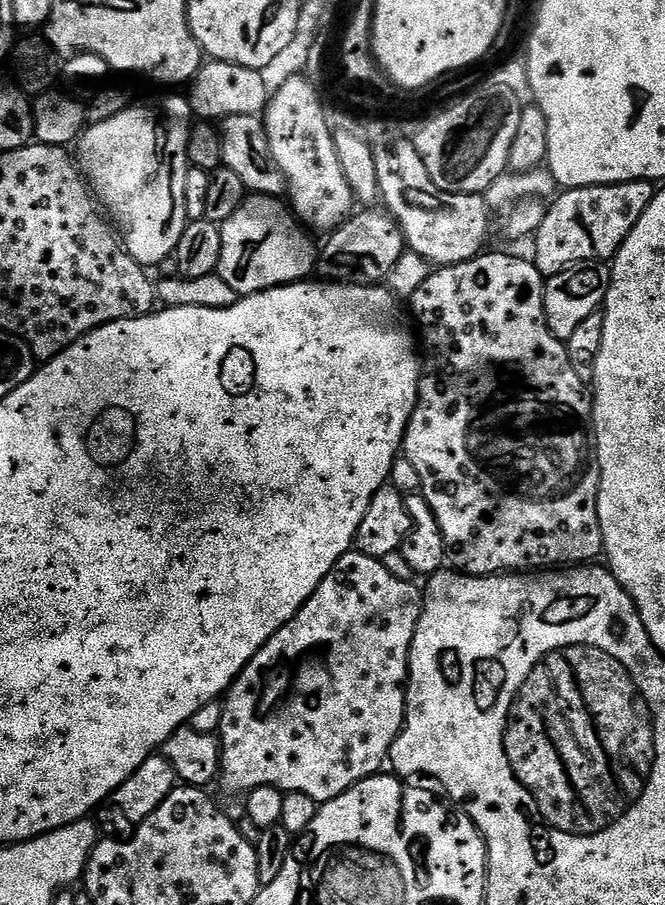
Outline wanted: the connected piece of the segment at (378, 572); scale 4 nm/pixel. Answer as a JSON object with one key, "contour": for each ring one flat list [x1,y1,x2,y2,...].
{"contour":[[350,550,344,557,342,557,336,565,330,570,330,574,326,574,326,578,322,578,322,582,318,586,318,590,314,590,314,594,307,602,298,610,298,614,294,614,294,618,290,622,286,622,286,626,282,626,278,631,270,637,264,645,257,650,254,658,248,663,244,669,238,674,238,678,232,683,231,688,228,689,226,695,223,697,222,703,224,709,222,710,222,720,220,722,220,731,218,739,220,742,220,774,218,777,218,784,221,784,228,792,241,792,247,794,254,791,255,788,277,788,278,791,286,792,301,792,306,794,309,798,314,798,317,805,330,802,334,798,338,798,346,790,350,790,358,782,369,780,371,776,377,775,381,771,380,768,385,767,386,761,389,759,394,742,398,738,398,734,404,730,404,714,406,711,406,689,410,684,410,657,412,654,412,643,414,642,414,634,416,627,420,621,420,610,422,607,422,592,418,587,415,588,415,583,406,582,401,578,396,578,388,570,380,558,375,556,367,556,361,552]]}

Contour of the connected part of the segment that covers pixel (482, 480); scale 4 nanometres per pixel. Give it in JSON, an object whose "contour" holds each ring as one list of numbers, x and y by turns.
{"contour":[[485,251,483,254,475,256,473,260,463,260,460,264,440,266,435,270,429,271,426,282,422,282,422,286,418,286,418,290,414,290,414,294,410,298,412,316,416,319,417,326,420,327,421,337,419,336,419,339,422,341,422,371,420,374,420,385,418,386,416,405,412,411,412,417,408,419,408,428,404,432,402,455,414,465,414,470,418,470,420,492,424,500,430,506,430,510,442,530,444,555,447,563,451,565,453,569,459,570,461,573,469,576,494,576,497,574,508,574,513,570,548,570,553,566,568,566,571,564,580,566,585,562,595,561,592,559,594,559,596,555,599,557,604,550,604,539,602,538,600,519,598,518,598,510,596,509,596,485,598,483,598,476,590,467,590,396,586,391,585,381,576,373,574,366,570,362,565,341,558,339,558,337,548,329,548,323,544,317,545,277,540,275,535,263,533,263,531,259,523,260,520,256,507,256,504,252,487,252,488,251]]}

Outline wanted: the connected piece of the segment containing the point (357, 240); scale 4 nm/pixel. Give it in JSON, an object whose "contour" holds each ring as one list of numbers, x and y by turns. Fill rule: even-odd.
{"contour":[[387,211,360,212,348,217,339,228,327,233,324,245,319,245,316,257,315,271,321,272,321,277,332,278,335,272,349,272,349,277,363,277,368,282,383,281,398,262,398,258,405,252,404,236,395,220]]}

